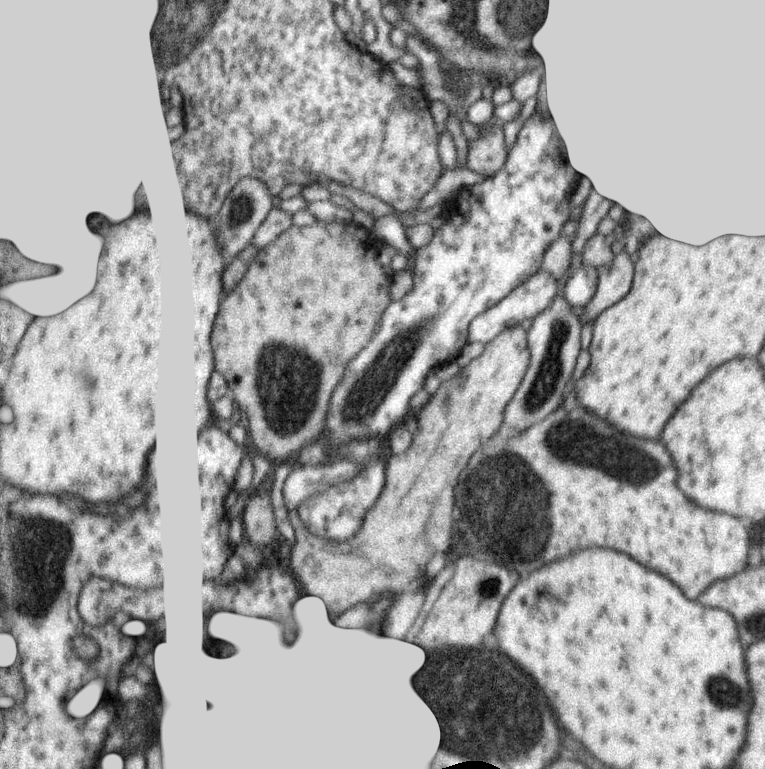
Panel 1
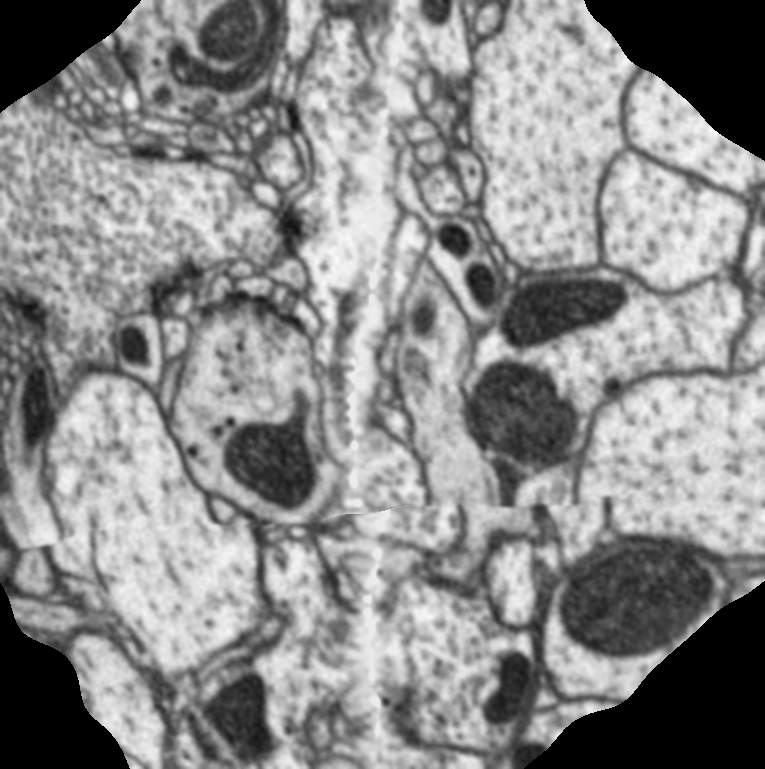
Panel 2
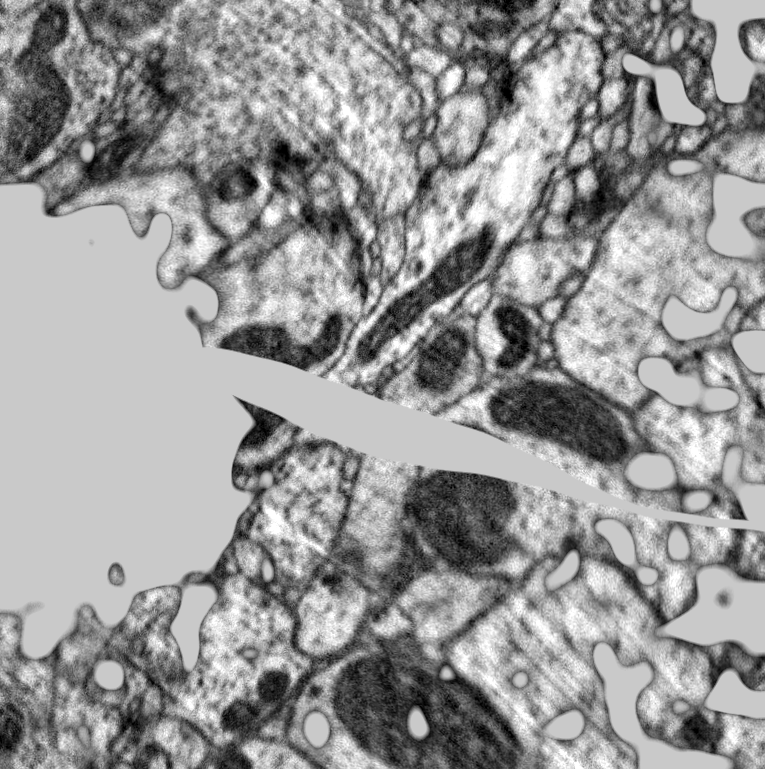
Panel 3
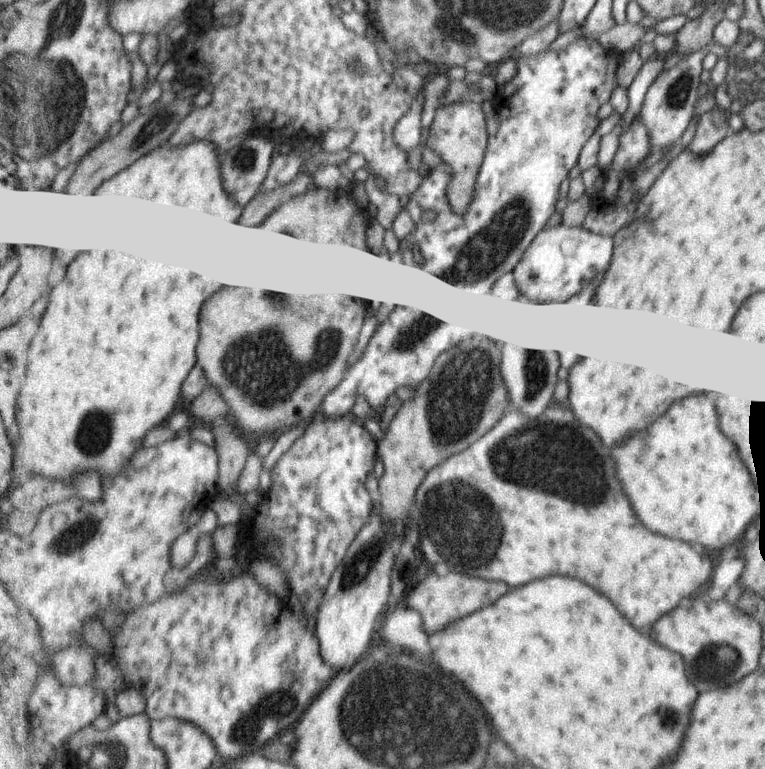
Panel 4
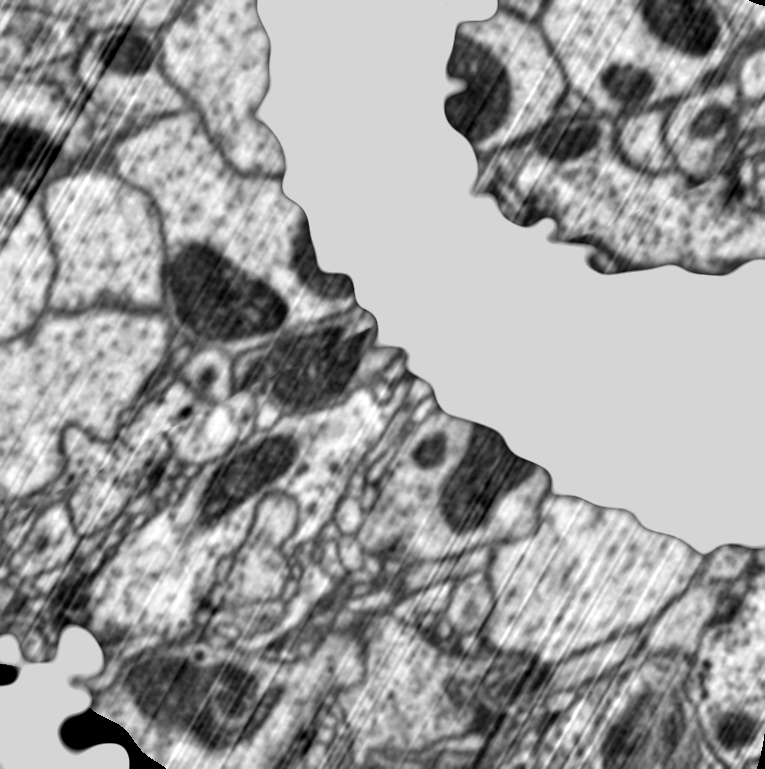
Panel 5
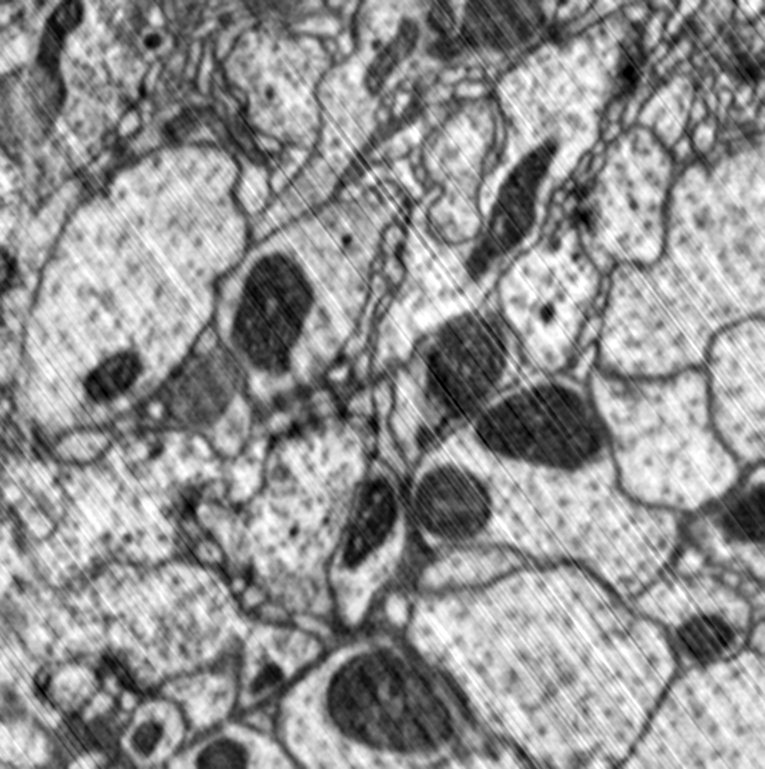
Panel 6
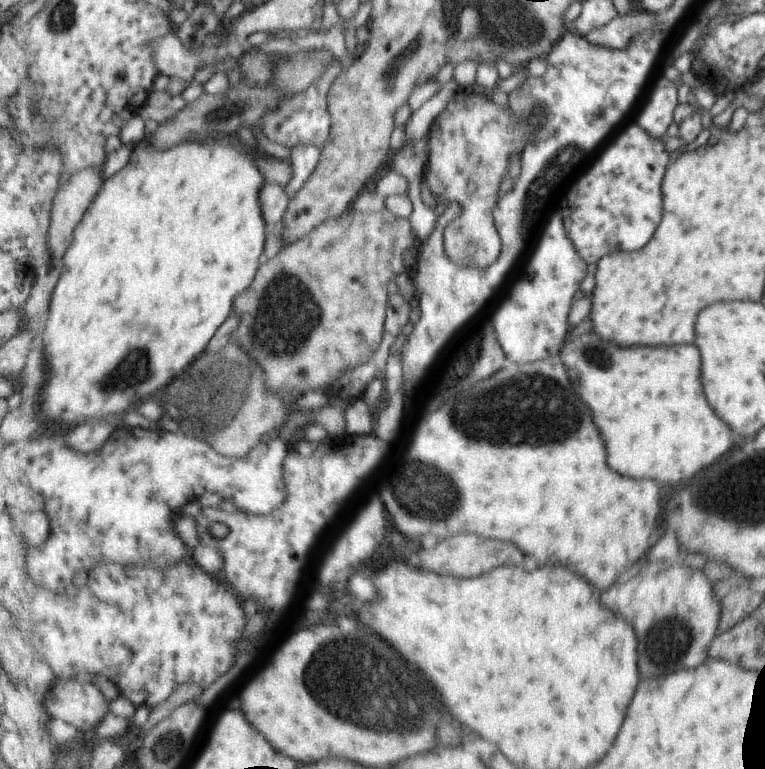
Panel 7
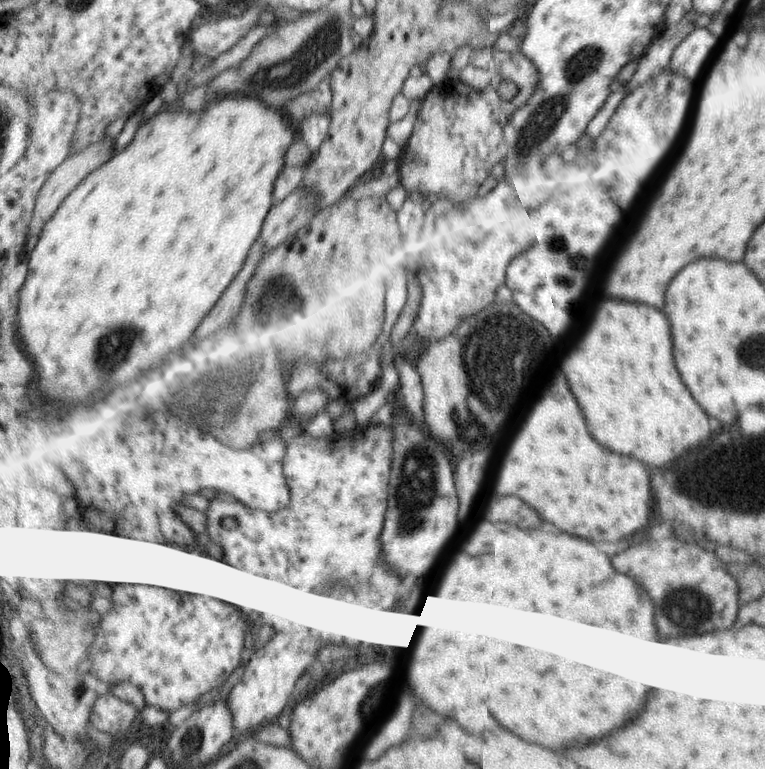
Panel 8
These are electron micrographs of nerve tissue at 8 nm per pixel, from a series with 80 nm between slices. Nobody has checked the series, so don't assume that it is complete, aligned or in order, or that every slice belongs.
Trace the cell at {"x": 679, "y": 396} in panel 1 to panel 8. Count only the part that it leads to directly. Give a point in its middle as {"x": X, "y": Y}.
{"x": 749, "y": 141}

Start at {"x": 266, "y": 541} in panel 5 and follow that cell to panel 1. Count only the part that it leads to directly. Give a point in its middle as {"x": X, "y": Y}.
{"x": 487, "y": 157}

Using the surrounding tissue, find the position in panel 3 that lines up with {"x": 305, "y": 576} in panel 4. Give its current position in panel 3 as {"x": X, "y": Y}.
{"x": 283, "y": 580}

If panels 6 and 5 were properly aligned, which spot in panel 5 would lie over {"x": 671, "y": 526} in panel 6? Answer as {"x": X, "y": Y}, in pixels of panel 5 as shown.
{"x": 135, "y": 169}

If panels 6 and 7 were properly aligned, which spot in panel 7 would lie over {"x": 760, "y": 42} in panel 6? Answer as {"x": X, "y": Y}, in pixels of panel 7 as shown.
{"x": 745, "y": 50}

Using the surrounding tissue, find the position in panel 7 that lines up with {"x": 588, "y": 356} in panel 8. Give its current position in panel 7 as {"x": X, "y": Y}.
{"x": 606, "y": 392}

